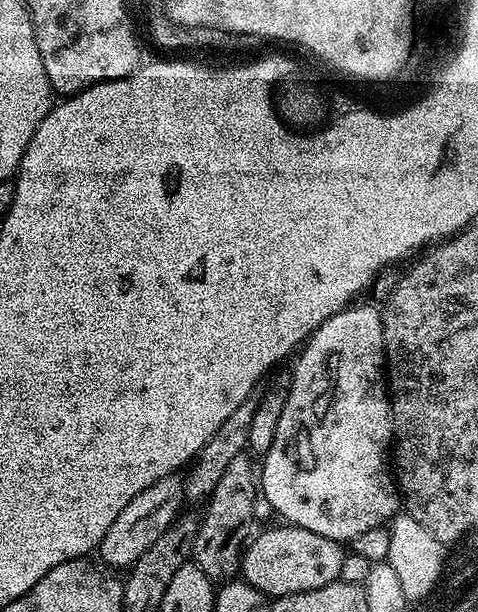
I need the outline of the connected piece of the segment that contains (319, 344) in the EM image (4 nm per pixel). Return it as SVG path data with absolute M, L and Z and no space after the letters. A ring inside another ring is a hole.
M353 304L351 307L336 313L326 323L322 323L304 342L295 358L296 369L291 370L292 386L288 388L286 407L282 407L282 419L278 419L278 431L274 431L274 443L270 443L270 451L263 454L264 470L258 473L258 485L272 508L273 514L281 513L283 520L290 525L297 525L306 531L314 531L314 535L326 535L326 539L334 539L341 543L351 543L362 531L370 531L370 527L378 527L391 522L397 516L402 505L402 497L390 468L390 446L392 439L392 407L390 394L386 388L386 362L384 359L384 340L382 339L381 310L372 305Z

